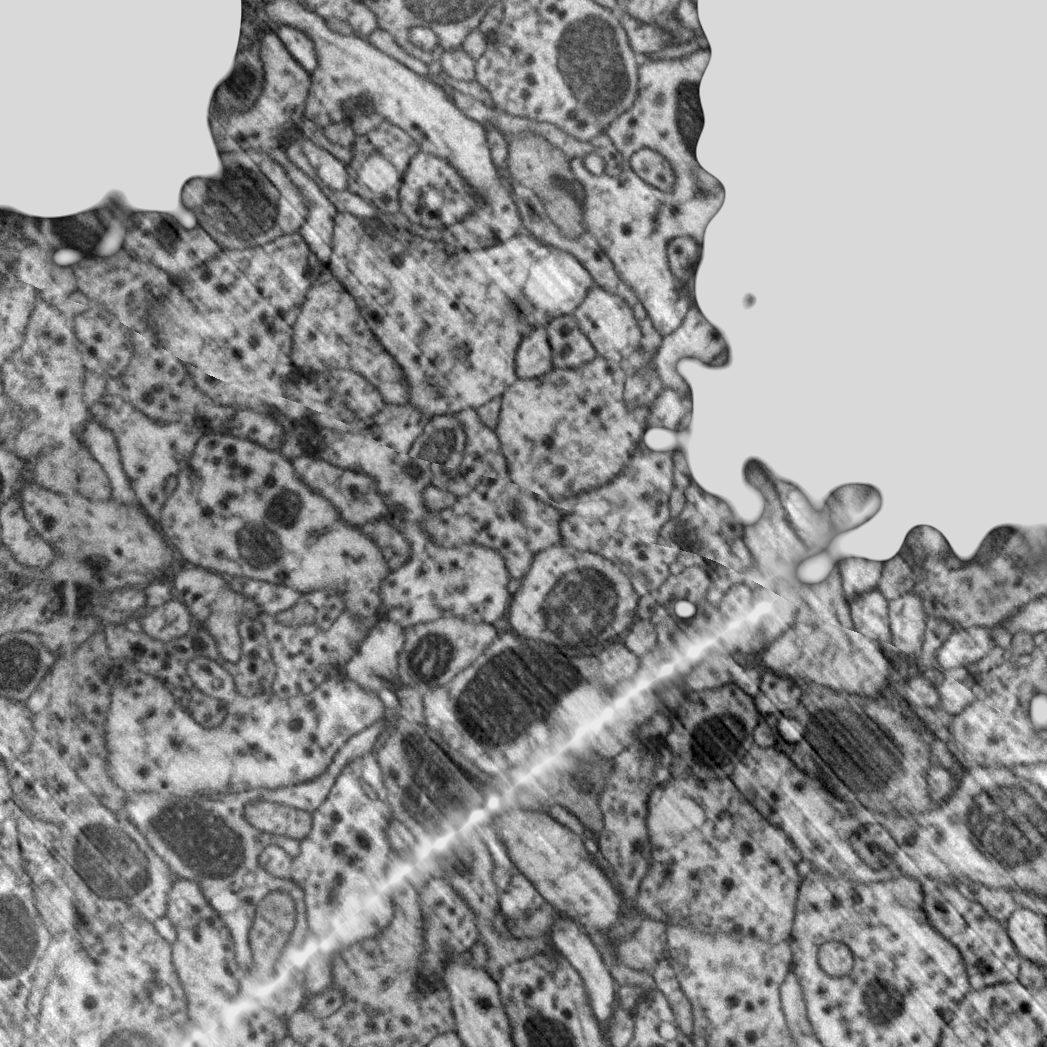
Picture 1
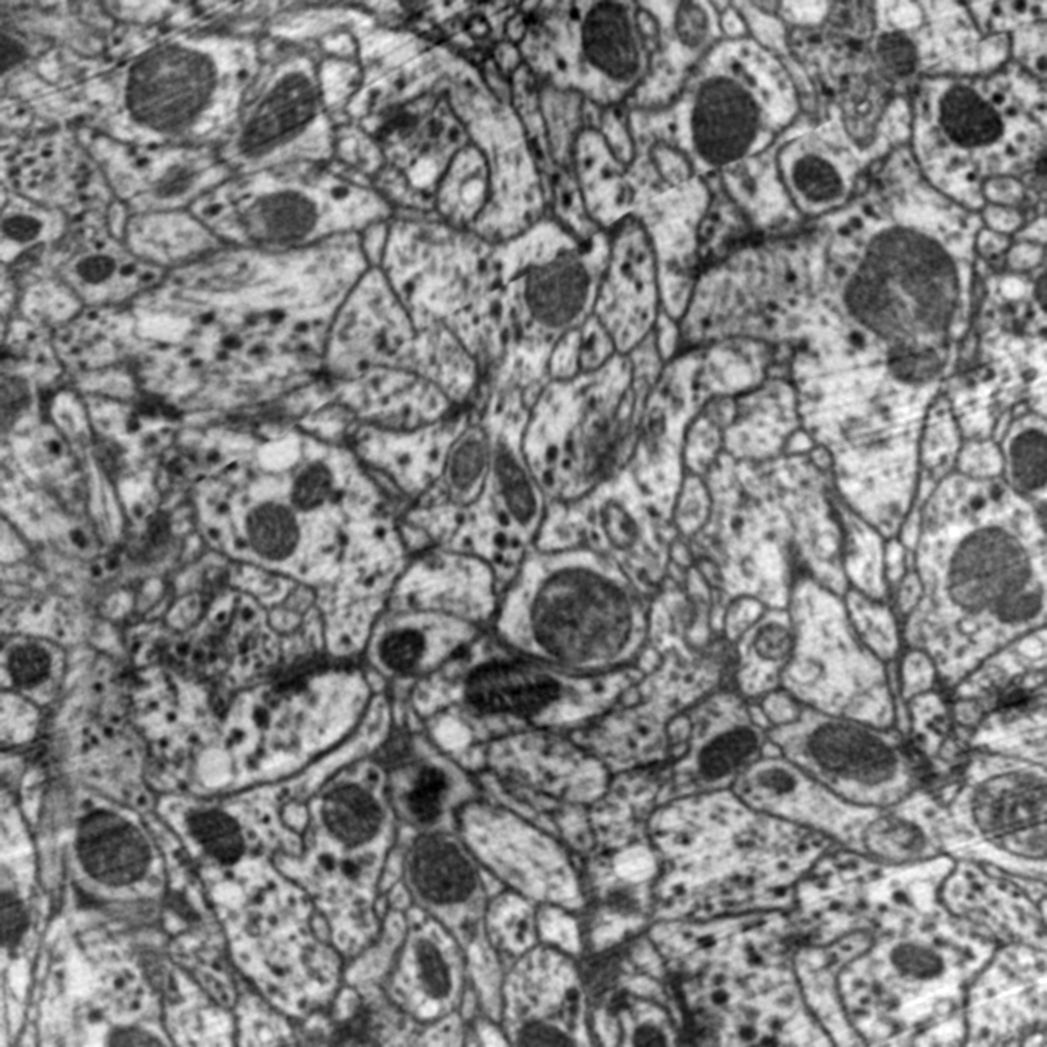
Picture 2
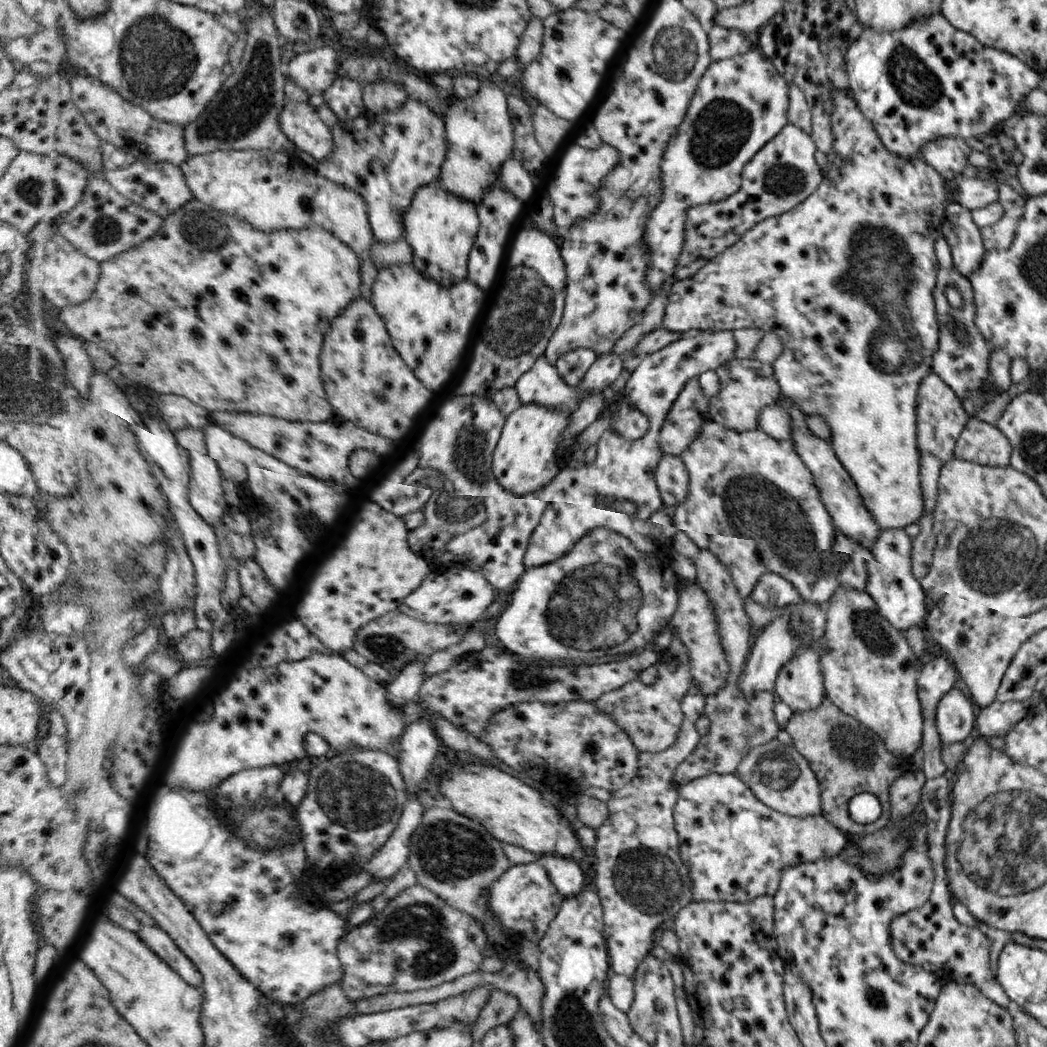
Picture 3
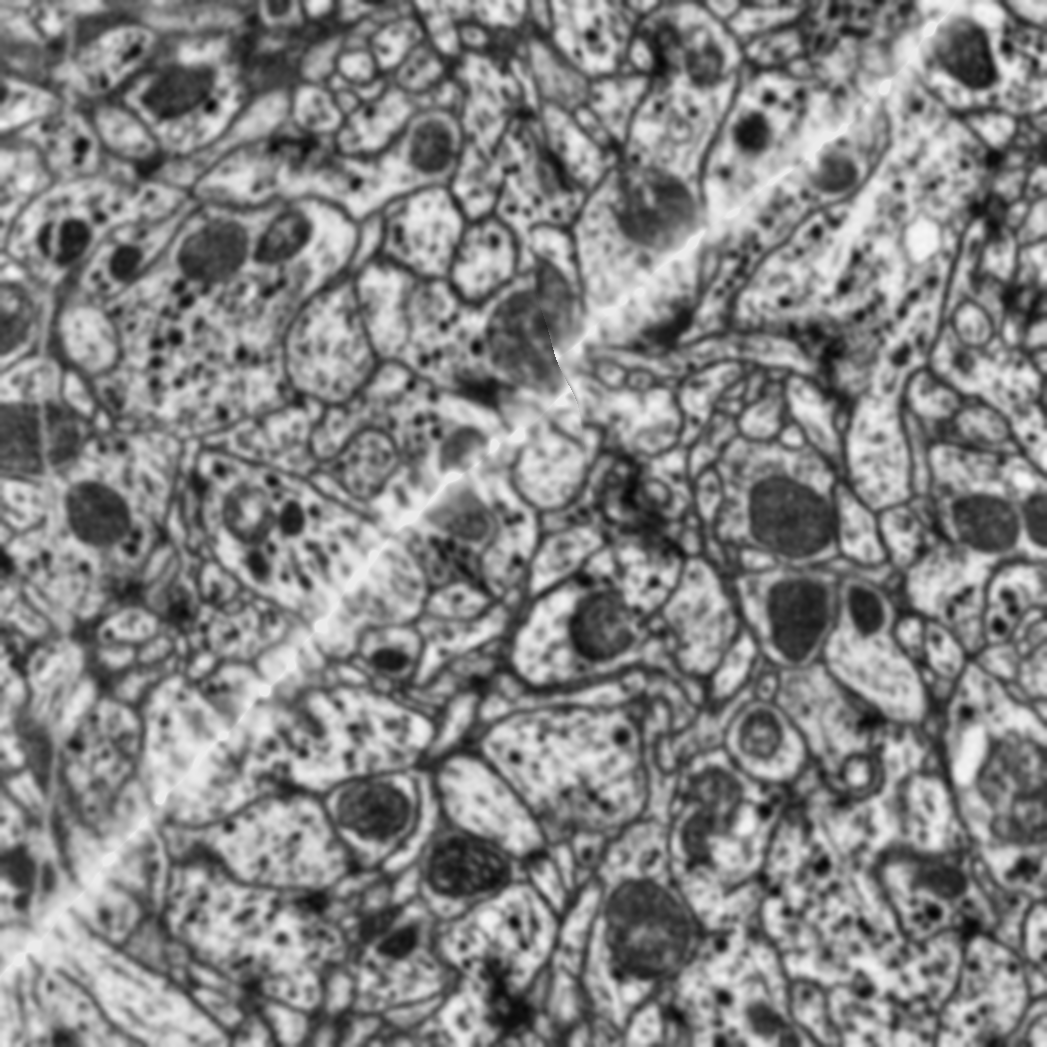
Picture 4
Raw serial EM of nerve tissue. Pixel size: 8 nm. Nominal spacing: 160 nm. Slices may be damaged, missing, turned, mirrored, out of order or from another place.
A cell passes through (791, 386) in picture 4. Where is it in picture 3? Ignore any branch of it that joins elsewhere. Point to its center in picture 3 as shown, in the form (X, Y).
(851, 519)

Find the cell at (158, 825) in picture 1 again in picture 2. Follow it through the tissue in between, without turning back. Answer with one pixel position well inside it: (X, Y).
(232, 842)

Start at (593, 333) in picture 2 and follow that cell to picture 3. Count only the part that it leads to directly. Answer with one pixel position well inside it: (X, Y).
(574, 365)

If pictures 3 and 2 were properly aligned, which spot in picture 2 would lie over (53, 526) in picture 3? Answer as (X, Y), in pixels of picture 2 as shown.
(9, 551)

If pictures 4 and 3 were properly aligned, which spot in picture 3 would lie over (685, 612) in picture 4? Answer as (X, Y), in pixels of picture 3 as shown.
(694, 637)

